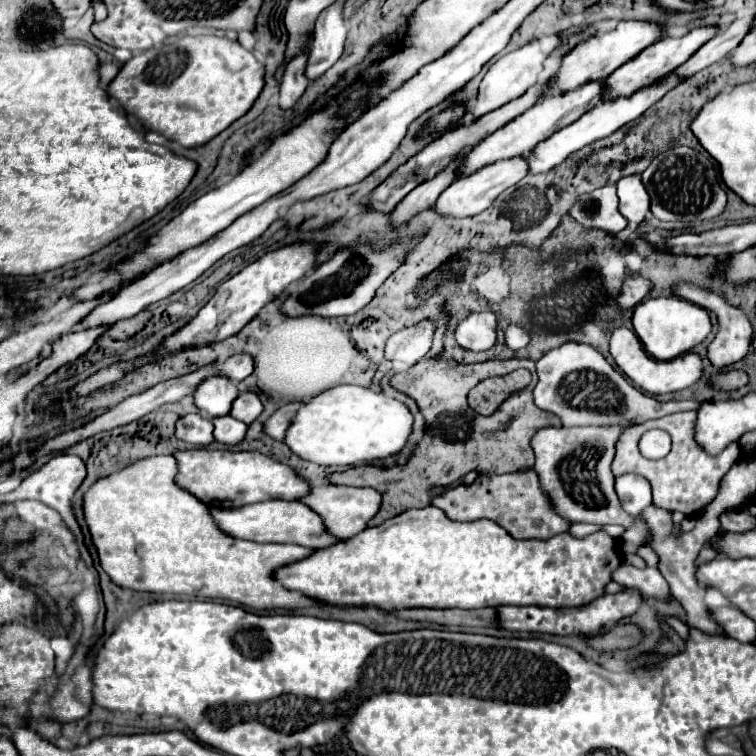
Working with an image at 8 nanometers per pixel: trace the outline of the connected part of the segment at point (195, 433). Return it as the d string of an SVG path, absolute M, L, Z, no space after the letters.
M200 414L182 416L176 422L176 436L192 446L198 446L198 448L206 448L214 442L212 432L214 432L214 424Z

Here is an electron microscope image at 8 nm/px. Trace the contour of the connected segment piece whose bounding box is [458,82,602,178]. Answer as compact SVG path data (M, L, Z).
M592 82L592 84L586 84L584 88L578 88L576 92L568 92L568 96L552 96L552 100L540 100L530 110L516 116L516 120L510 120L504 128L498 128L492 136L486 136L476 148L472 148L472 152L468 152L460 160L458 178L466 178L472 172L484 168L486 164L516 158L516 156L532 150L534 144L538 144L540 140L546 140L548 136L552 136L552 132L558 132L560 128L576 122L584 112L592 110L600 102L600 92L602 92L600 86L602 86L602 82Z

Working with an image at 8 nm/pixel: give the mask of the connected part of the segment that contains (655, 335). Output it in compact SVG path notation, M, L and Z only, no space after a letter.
M676 296L648 298L648 300L640 302L634 308L632 324L634 324L634 332L640 338L640 342L644 344L644 348L650 352L650 356L654 356L658 360L672 360L680 354L688 352L692 346L696 346L694 336L702 336L700 340L704 340L704 336L708 336L712 330L710 316L704 308L700 308L688 300L680 300Z

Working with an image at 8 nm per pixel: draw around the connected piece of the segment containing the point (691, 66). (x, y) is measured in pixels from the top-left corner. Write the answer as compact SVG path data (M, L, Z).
M746 16L742 20L734 20L726 30L718 32L712 40L708 40L702 48L698 48L688 58L688 62L678 66L672 74L678 76L680 80L686 80L686 78L694 76L696 72L700 72L702 68L726 58L736 48L736 44L740 44L740 40L744 38L744 32L746 32L750 22L752 22L752 16Z

